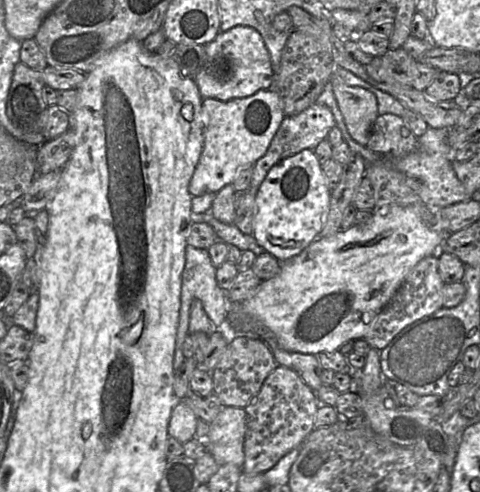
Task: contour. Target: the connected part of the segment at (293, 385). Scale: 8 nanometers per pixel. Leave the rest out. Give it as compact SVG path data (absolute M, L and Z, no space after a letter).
M278 365L268 375L257 396L244 408L246 434L241 472L249 475L264 473L289 451L300 447L314 429L318 408L316 393L294 370Z

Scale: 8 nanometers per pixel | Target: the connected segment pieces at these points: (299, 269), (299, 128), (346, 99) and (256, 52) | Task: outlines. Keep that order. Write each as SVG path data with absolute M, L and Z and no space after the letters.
M415 204L415 205L411 205L411 206L407 206L407 207L401 207L398 205L385 205L382 206L381 208L377 209L374 214L372 219L367 222L364 226L352 226L347 230L341 230L338 233L336 233L334 236L330 236L330 237L325 237L325 238L319 238L317 237L317 239L311 243L300 255L282 262L280 265L280 271L278 272L277 275L275 275L273 278L262 281L261 285L259 286L258 290L246 301L241 302L240 304L232 304L232 305L244 305L244 312L245 313L250 313L255 319L257 319L258 321L260 321L261 323L263 323L269 330L271 330L275 337L278 340L278 343L280 344L280 346L290 352L300 352L300 353L304 353L304 354L319 354L322 352L334 352L334 351L338 351L339 348L344 345L345 343L349 342L349 341L355 341L355 340L365 340L365 337L368 334L369 328L371 327L371 324L374 322L374 320L377 318L377 316L379 315L379 313L383 310L383 308L390 302L390 300L392 299L392 297L394 296L394 294L397 292L397 290L399 289L399 287L401 286L401 284L403 283L404 279L406 278L406 276L408 275L408 273L425 257L434 255L435 253L437 253L438 249L440 248L440 246L442 245L443 241L445 240L445 238L452 234L452 233L445 233L444 231L438 231L435 230L433 228L433 225L435 224L435 210L431 210L429 209L425 204Z
M314 104L297 115L285 116L267 152L254 164L250 188L247 191L257 193L259 186L274 165L304 149L314 150L321 141L327 139L329 132L336 126L332 111L325 105Z
M336 65L331 84L350 136L362 146L367 145L372 127L379 116L376 96L364 88L346 85L336 75Z
M235 26L228 31L220 31L213 41L205 45L205 51L205 64L194 77L203 99L228 101L272 88L274 71L270 54L260 33L254 28Z

